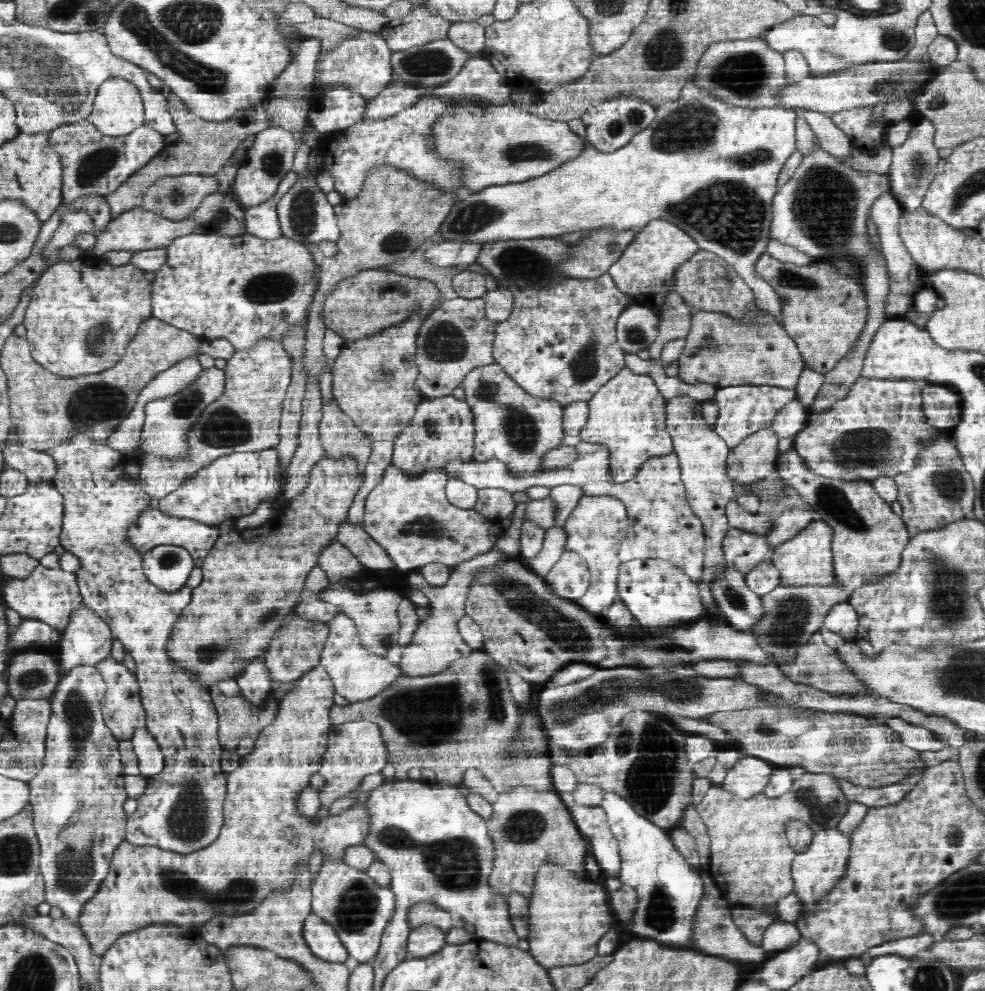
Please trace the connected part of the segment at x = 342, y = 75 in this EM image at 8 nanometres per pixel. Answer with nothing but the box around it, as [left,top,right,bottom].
[316,32,394,100]

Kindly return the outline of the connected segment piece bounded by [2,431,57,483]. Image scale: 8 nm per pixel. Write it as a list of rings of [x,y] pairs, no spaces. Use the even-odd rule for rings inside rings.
[[[14,431],[8,434],[5,443],[2,450],[5,466],[23,472],[29,483],[51,482],[57,476],[56,459],[46,451],[26,449]]]

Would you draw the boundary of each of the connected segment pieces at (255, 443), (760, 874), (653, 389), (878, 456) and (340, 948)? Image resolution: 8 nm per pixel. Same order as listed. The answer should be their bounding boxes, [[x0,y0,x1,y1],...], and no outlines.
[[134,338,292,502],[696,772,850,920],[579,366,674,484],[793,377,942,482],[301,912,349,963]]

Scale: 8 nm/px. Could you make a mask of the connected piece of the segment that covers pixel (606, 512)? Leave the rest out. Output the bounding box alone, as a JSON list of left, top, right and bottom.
[563,495,629,619]

